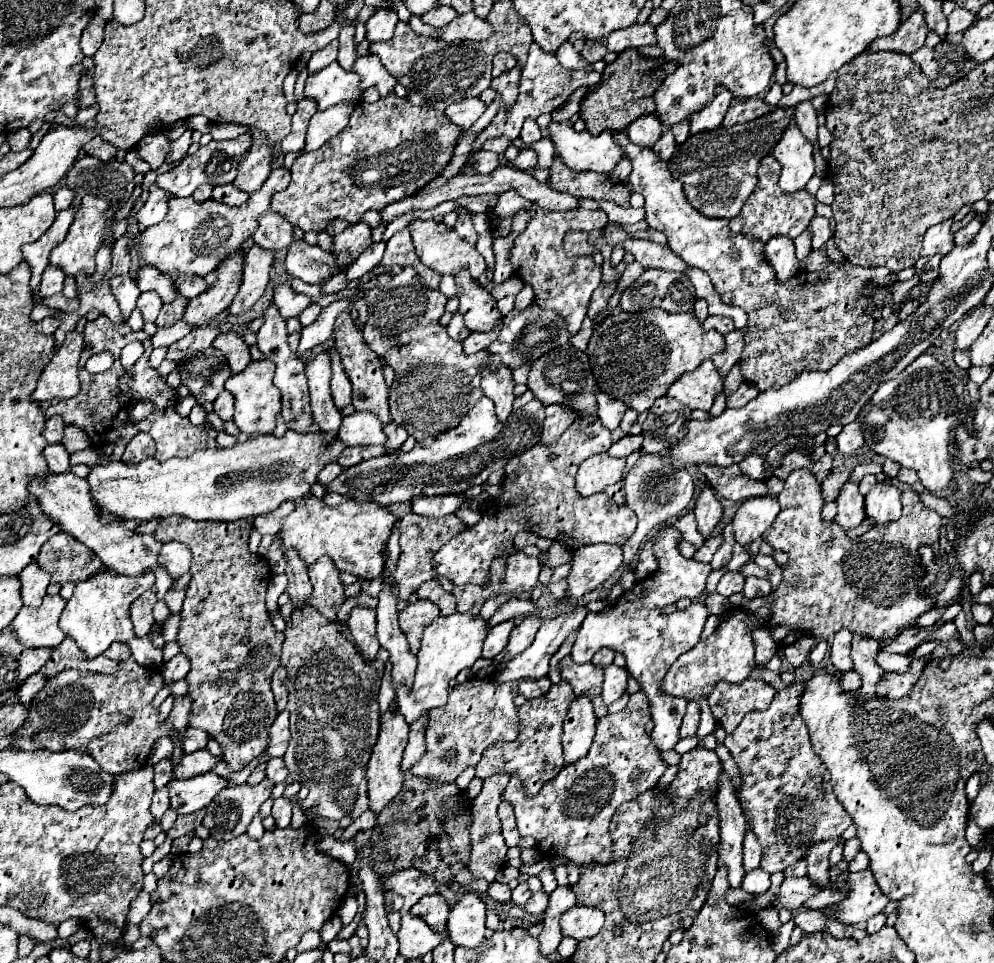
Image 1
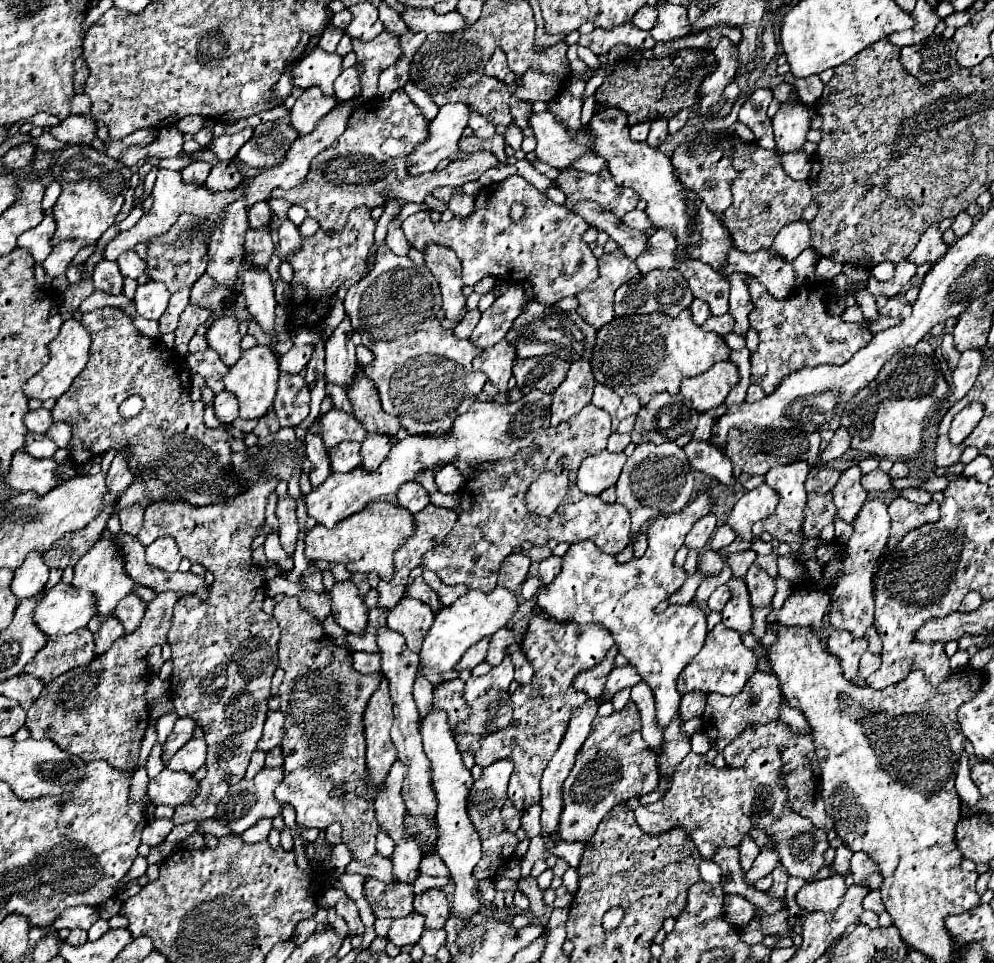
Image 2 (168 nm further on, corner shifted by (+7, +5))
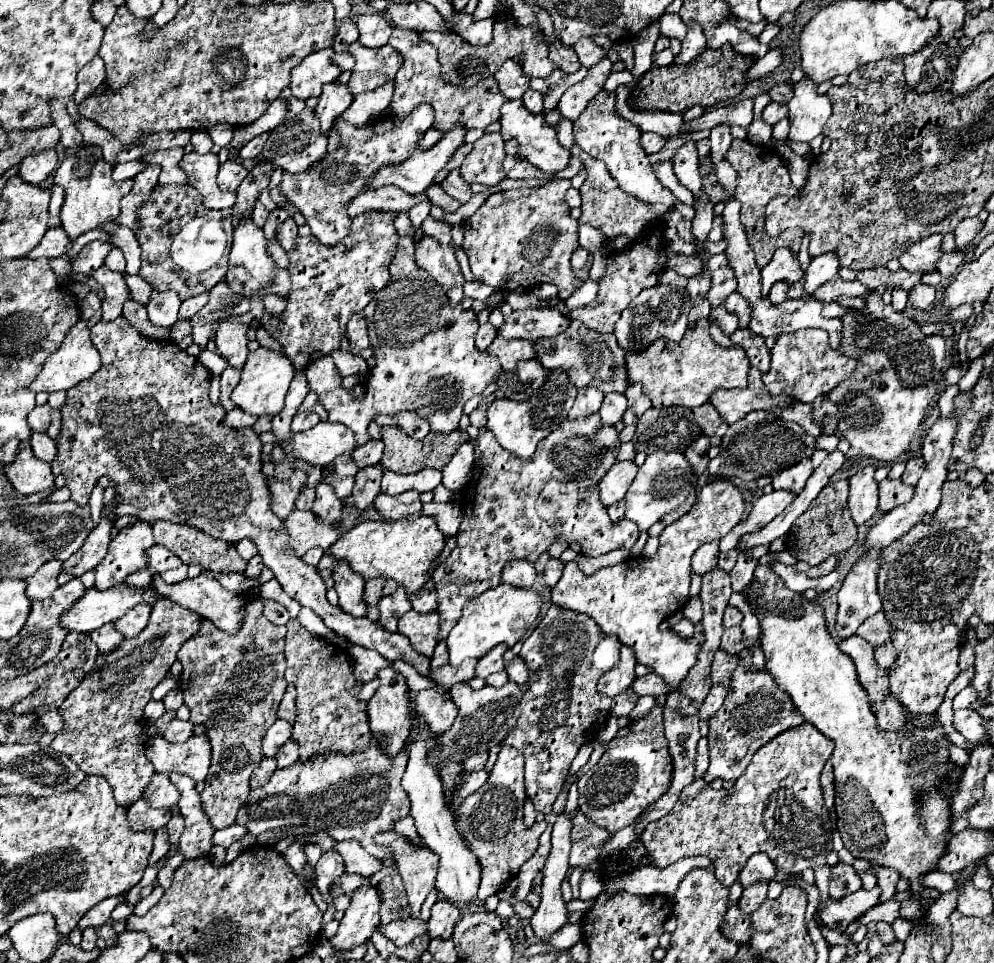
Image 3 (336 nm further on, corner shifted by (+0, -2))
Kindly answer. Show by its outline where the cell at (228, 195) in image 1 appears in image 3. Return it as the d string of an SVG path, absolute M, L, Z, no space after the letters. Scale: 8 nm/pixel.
M232 160L224 162L220 166L220 172L218 172L218 186L220 186L220 190L222 192L228 192L228 190L234 192L240 186L240 182L246 178L246 174L248 174L248 170L242 164L232 162Z

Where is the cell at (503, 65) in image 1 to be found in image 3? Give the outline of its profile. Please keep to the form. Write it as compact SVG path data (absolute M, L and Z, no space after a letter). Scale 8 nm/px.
M506 60L502 68L494 74L494 78L508 100L522 98L522 94L530 88L530 78L522 72L520 64L516 64L514 60Z

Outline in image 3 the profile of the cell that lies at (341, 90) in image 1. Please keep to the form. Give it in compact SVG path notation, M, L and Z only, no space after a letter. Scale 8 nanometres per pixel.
M324 48L306 56L294 70L292 70L292 96L294 98L310 98L322 92L322 86L328 82L338 82L342 68L332 62L334 50Z

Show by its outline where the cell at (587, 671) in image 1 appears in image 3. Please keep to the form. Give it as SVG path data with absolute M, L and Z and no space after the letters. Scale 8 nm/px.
M622 646L618 666L614 666L612 670L608 670L598 680L598 692L604 694L604 696L614 698L616 694L620 694L626 688L630 688L630 684L634 682L634 666L636 666L634 652L628 646Z

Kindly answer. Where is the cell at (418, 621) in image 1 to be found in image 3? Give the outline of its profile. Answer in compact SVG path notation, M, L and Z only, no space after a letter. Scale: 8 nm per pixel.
M410 610L398 620L398 632L410 640L416 652L430 658L440 640L438 638L438 612L420 614L416 610Z

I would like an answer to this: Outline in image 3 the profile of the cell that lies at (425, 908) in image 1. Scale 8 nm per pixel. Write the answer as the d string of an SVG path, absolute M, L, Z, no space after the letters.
M438 900L432 906L432 916L428 920L428 934L432 938L444 938L444 940L450 938L458 918L460 918L460 910L454 902Z

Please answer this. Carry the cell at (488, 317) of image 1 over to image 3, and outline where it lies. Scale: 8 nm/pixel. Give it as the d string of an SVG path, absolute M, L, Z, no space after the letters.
M424 236L416 248L416 264L424 268L438 284L442 284L452 308L462 302L464 278L452 246L442 246L438 240Z

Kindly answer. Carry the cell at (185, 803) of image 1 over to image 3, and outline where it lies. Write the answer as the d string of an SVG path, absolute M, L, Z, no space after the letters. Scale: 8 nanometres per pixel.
M166 774L152 776L152 780L146 788L146 796L152 800L152 806L156 806L156 808L174 808L180 800L180 792L168 780Z

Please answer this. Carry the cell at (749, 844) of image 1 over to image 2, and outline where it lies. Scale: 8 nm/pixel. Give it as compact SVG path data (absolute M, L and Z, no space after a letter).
M745 837L745 839L741 841L739 851L741 851L741 869L743 869L743 871L749 871L751 865L753 865L753 861L755 861L757 855L759 855L759 847L755 845L755 841L753 841L751 837Z

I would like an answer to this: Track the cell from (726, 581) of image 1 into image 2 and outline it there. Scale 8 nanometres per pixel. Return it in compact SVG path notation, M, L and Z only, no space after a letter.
M723 585L723 587L719 587L719 589L715 589L713 591L713 595L709 597L709 609L711 611L715 611L715 613L721 613L723 611L723 607L725 607L725 603L731 599L731 591Z

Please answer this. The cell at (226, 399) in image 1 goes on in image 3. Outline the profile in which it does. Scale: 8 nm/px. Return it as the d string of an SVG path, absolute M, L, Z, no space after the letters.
M234 408L234 410L228 410L228 412L226 412L224 422L226 422L228 426L234 426L236 430L240 430L240 428L250 428L250 426L256 422L256 416L250 416L250 414L246 414L244 410Z

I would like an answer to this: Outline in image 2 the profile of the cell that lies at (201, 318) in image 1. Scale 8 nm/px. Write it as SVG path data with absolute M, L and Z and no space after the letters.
M241 197L225 207L225 217L211 235L207 273L219 285L235 285L237 267L243 261L243 235L247 229L247 205L245 197Z

